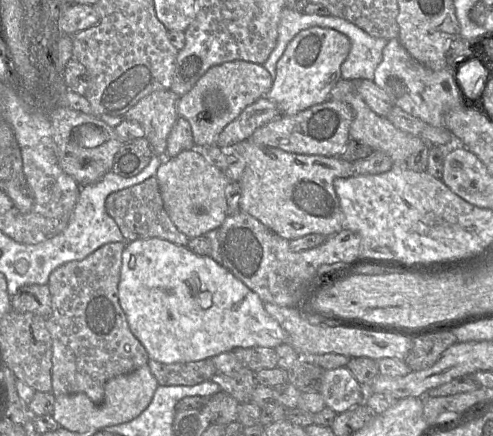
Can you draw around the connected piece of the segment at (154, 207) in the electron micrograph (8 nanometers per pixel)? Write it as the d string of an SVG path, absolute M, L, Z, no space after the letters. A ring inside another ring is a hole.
M156 176L110 194L106 198L105 208L109 216L116 222L126 242L137 239L159 238L186 247L190 240L176 228L165 211Z

